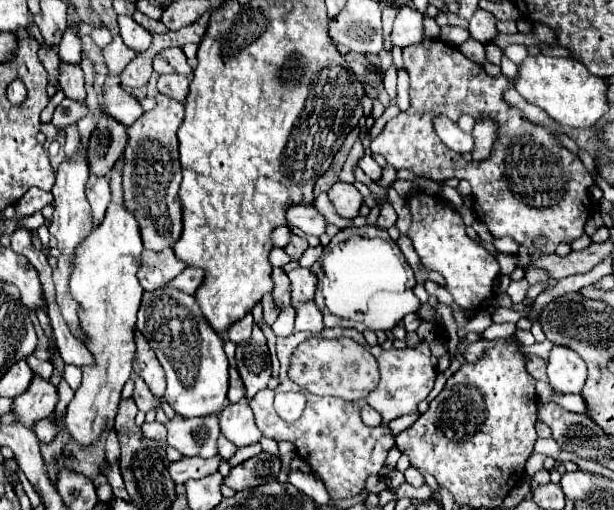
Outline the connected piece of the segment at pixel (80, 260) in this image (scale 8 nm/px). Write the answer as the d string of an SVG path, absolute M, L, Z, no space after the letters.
M116 204L108 206L102 224L92 230L76 250L74 272L70 276L70 294L80 306L80 328L86 334L86 348L94 356L94 366L80 366L82 384L68 404L64 418L70 436L80 446L92 446L100 440L106 422L118 412L122 388L132 374L132 358L136 352L136 312L144 292L136 278L140 252L142 240L136 218L128 214L124 206Z

